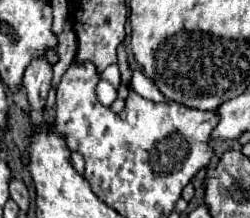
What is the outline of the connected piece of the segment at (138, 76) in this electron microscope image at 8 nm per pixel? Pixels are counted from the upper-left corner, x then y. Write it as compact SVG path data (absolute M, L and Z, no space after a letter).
M138 69L132 73L132 89L144 99L150 99L156 103L168 103L168 99L160 93L160 89L156 89L156 85L152 85L152 81L148 81L148 77L144 77L144 73Z

